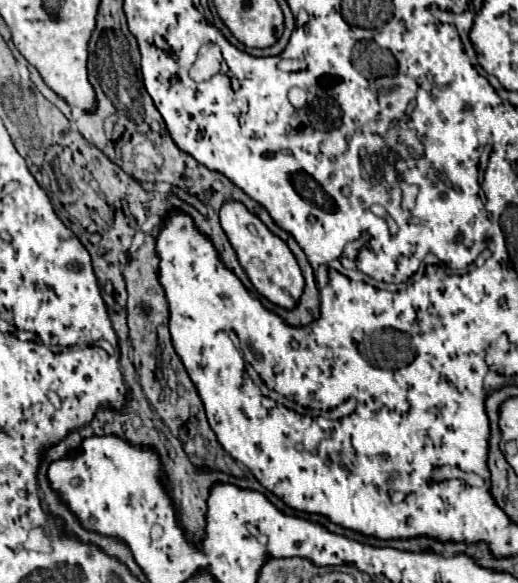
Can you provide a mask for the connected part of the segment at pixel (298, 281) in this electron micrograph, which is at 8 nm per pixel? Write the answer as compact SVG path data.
M228 200L222 204L220 222L222 222L222 228L224 228L230 244L234 246L234 250L238 254L242 268L246 270L250 282L254 284L254 288L262 296L266 296L270 302L274 302L282 308L294 308L296 302L300 300L300 294L304 288L304 278L302 278L302 272L300 272L290 248L278 236L272 236L272 232L268 232L266 224L256 214L248 212L248 208L244 208L244 204L236 204L236 200Z

